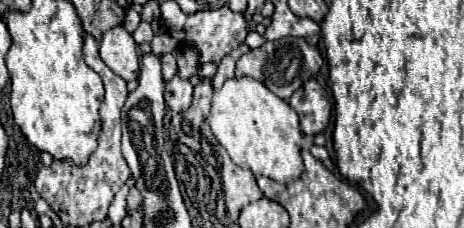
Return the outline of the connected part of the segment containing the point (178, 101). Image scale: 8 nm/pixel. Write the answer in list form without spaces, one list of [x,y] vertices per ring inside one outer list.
[[[174,76],[170,82],[166,82],[166,106],[172,112],[182,112],[188,110],[188,106],[192,104],[192,84],[190,80],[182,80],[178,76]]]

